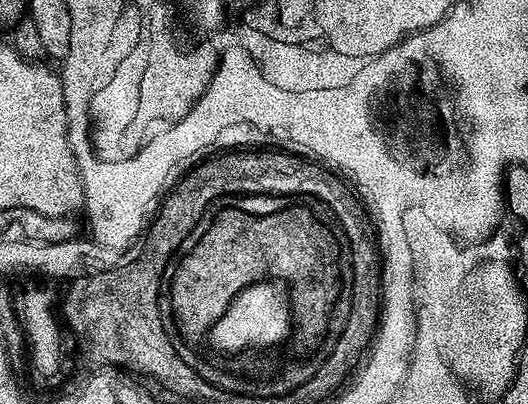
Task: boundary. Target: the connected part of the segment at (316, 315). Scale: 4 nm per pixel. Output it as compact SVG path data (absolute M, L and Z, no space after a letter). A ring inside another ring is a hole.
M248 197L248 201L222 201L221 205L212 208L212 213L204 217L200 229L196 229L192 241L188 241L188 246L184 252L184 257L180 260L180 269L176 269L176 281L172 281L172 293L170 295L171 305L176 305L176 341L180 341L182 357L195 357L203 355L210 345L216 345L216 349L240 349L240 345L268 345L268 341L276 341L276 337L284 337L288 333L288 313L284 313L284 305L268 305L268 309L260 309L256 301L248 301L248 293L240 293L252 277L264 277L264 273L272 273L272 277L288 277L288 281L304 281L304 317L306 321L316 320L318 323L324 321L324 330L328 335L336 334L336 329L340 329L340 324L344 322L344 313L348 313L348 261L340 261L344 257L344 237L336 237L336 225L332 225L332 237L328 237L328 229L324 229L324 213L320 213L320 205L316 201L272 201L272 197Z

